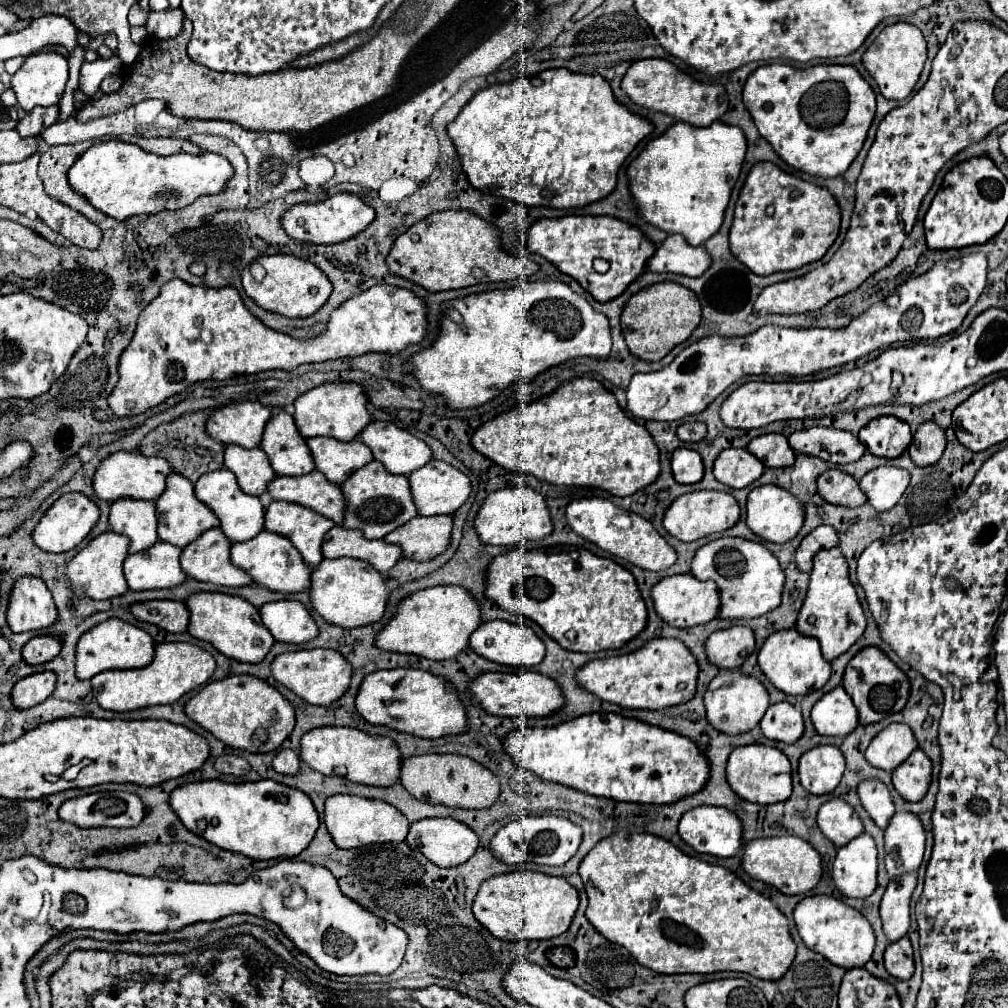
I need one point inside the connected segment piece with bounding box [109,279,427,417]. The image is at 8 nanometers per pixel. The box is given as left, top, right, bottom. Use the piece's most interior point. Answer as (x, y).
(186, 334)

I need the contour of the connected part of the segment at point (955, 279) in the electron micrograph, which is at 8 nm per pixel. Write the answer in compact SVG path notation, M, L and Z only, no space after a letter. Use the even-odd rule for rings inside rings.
M969 253L957 259L949 261L937 261L927 273L917 275L913 279L907 279L905 283L897 285L895 291L889 295L887 303L875 303L873 307L865 309L859 319L853 319L849 327L843 329L823 329L823 327L811 327L811 329L791 329L791 327L777 327L777 325L765 325L753 331L747 337L719 337L709 335L689 347L685 347L671 365L651 371L651 373L637 373L633 375L629 387L627 387L627 409L643 419L655 419L655 421L679 421L687 415L701 413L707 409L707 405L723 393L729 385L739 381L745 375L813 375L819 371L827 371L831 367L845 365L857 357L863 357L879 347L901 343L901 341L923 341L923 339L937 339L951 331L955 331L967 311L975 305L981 291L987 283L987 255L985 253Z

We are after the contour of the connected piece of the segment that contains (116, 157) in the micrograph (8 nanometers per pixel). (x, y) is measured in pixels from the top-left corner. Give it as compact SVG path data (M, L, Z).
M111 139L93 143L93 147L71 165L67 181L73 191L83 195L97 211L103 211L117 221L125 221L127 217L143 213L159 213L165 209L177 211L197 197L221 193L233 175L233 165L217 153L177 153L159 157L143 151L139 145Z

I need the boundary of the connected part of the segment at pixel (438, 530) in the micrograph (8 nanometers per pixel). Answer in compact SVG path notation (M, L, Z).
M417 515L409 523L391 531L385 541L403 547L403 557L413 561L429 561L441 555L451 541L453 515Z

